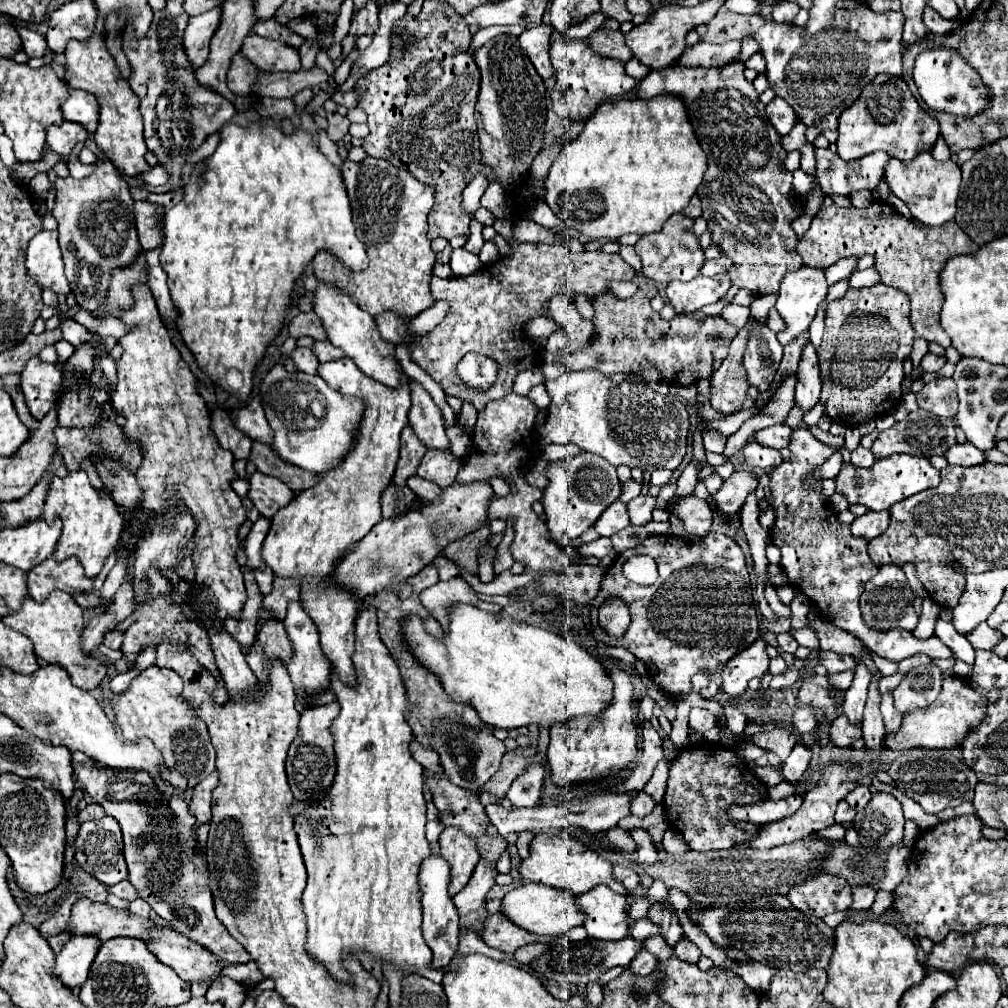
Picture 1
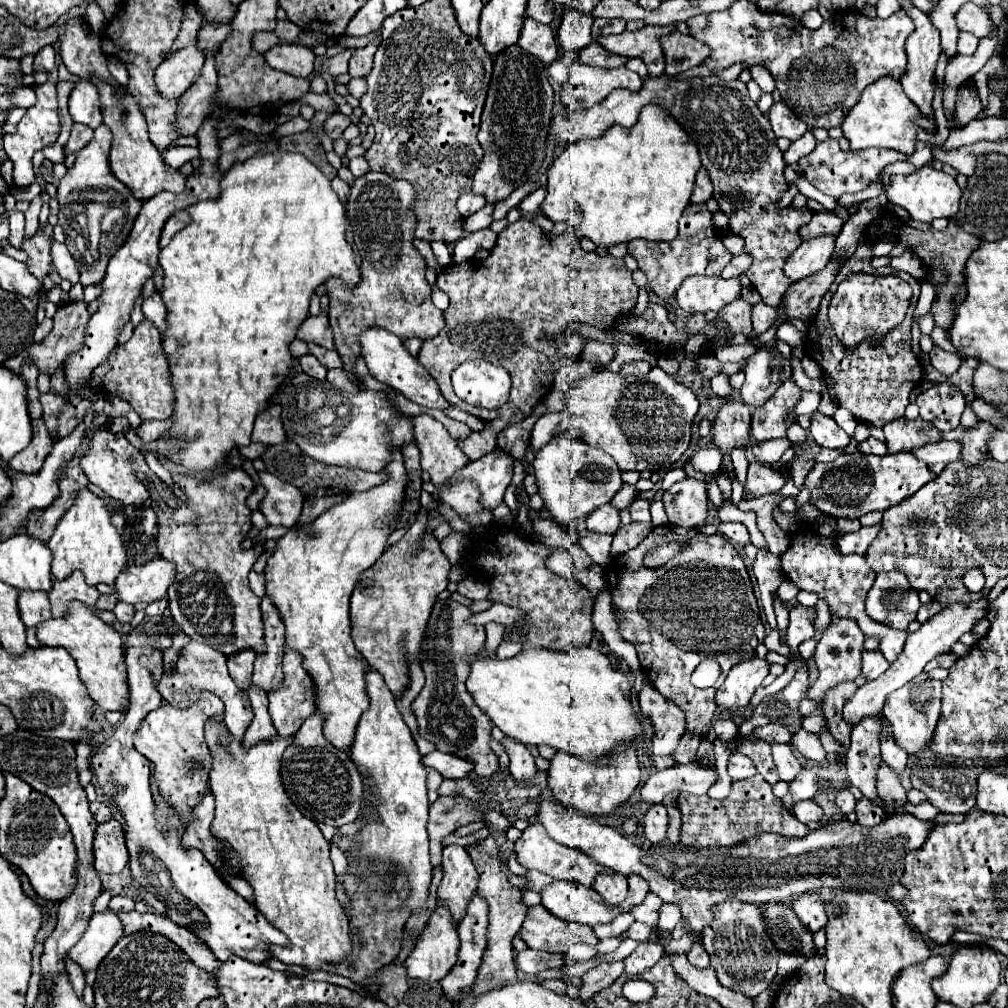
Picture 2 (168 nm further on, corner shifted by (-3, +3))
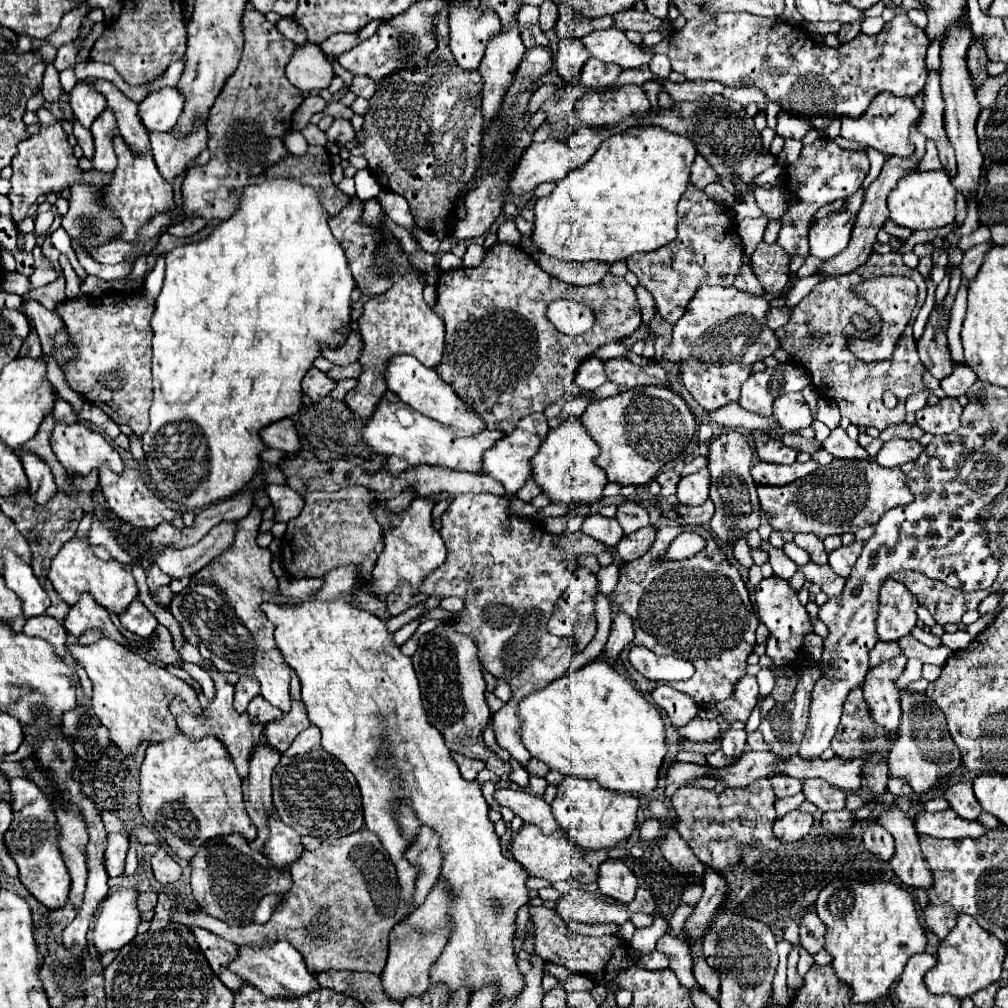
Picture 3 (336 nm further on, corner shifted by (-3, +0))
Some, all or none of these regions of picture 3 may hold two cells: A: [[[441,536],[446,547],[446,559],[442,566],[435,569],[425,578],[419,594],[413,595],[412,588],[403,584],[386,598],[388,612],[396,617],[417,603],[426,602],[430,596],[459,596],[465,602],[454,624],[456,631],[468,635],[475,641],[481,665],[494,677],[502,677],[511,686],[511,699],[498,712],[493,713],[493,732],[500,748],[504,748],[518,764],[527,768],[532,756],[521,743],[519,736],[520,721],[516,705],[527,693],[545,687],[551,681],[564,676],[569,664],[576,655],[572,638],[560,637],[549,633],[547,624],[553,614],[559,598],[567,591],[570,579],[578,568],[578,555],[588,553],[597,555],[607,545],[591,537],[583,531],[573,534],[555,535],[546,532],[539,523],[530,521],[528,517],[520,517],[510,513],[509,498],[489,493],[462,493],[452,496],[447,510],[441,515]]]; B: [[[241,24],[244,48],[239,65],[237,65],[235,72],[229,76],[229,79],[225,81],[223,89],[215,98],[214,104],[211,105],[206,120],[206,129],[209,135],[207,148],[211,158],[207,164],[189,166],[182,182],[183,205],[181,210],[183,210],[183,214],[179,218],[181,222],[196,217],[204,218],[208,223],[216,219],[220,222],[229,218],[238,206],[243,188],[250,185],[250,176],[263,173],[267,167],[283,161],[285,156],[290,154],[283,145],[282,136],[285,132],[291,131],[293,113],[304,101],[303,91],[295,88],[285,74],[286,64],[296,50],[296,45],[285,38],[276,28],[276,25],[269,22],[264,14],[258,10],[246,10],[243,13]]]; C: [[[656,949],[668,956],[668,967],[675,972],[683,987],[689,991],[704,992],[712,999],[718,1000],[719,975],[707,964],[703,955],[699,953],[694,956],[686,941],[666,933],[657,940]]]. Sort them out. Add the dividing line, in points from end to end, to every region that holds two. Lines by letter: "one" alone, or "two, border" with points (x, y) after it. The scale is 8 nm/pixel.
A: one
B: one
C: two, border (694, 956), (691, 967), (693, 977), (704, 991)

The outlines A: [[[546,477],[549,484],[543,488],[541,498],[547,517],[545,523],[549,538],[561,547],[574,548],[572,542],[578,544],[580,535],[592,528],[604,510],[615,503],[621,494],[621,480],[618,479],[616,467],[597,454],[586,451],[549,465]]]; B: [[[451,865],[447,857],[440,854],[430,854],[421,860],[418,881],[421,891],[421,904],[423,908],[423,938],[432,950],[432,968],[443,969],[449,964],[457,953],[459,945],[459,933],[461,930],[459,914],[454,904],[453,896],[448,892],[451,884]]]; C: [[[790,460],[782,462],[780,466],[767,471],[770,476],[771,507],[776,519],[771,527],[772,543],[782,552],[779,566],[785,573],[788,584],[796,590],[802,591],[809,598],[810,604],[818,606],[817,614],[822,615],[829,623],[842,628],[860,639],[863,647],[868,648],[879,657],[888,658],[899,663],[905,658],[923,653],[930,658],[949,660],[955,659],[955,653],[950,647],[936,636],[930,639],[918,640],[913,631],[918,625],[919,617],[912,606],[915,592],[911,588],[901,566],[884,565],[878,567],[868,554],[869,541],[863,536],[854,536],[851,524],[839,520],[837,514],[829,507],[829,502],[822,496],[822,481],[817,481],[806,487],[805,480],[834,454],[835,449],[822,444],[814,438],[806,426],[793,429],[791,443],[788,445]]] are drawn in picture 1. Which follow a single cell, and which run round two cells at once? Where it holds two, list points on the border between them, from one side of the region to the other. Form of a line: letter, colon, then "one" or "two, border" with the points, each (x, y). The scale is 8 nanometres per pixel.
A: one
B: one
C: two, border (879, 567), (863, 586), (858, 599), (863, 621), (877, 630), (901, 627), (912, 631)

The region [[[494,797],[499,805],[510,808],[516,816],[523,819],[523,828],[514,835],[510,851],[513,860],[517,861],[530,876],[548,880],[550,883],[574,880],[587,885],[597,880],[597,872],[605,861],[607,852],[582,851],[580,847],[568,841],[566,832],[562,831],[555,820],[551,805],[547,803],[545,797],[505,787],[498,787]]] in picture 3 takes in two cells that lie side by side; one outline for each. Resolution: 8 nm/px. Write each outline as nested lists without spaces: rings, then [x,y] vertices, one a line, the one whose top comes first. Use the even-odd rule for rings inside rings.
[[[498,787],[494,797],[499,805],[510,808],[524,823],[539,827],[543,834],[554,835],[562,831],[545,797],[505,787]]]
[[[523,824],[520,832],[514,835],[510,851],[514,861],[530,874],[550,883],[559,881],[577,881],[583,884],[595,882],[597,880],[597,872],[607,852],[587,852],[582,851],[580,847],[576,847],[565,831],[558,831],[554,835],[545,835],[539,827],[533,824]]]

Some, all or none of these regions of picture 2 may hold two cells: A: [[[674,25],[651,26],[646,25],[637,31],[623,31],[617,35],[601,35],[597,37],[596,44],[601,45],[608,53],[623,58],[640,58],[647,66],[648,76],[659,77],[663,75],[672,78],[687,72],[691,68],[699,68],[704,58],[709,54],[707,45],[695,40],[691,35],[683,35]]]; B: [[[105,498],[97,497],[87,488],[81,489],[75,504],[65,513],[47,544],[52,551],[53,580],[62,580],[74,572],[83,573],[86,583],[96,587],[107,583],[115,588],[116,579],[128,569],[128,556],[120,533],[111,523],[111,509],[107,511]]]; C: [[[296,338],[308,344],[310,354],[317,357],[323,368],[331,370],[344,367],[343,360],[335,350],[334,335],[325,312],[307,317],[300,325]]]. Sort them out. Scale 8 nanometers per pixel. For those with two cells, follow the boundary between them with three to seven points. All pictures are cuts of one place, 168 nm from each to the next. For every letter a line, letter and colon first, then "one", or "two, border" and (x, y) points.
A: two, border (676, 30), (664, 34), (659, 39), (664, 59), (664, 74)
B: one
C: two, border (308, 344), (310, 342), (316, 343), (321, 347), (334, 350)

